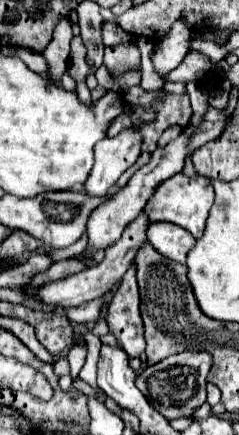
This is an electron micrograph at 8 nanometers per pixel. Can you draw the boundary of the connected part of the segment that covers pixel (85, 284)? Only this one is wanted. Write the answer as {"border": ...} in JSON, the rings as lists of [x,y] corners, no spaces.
{"border":[[[140,213],[140,215],[124,229],[122,237],[120,237],[112,247],[106,249],[106,257],[104,257],[102,263],[98,263],[98,265],[94,265],[94,267],[88,267],[88,269],[84,269],[84,271],[76,273],[76,275],[70,275],[68,279],[52,281],[52,283],[40,285],[38,291],[36,291],[34,287],[30,287],[30,285],[24,285],[24,287],[20,289],[20,293],[22,293],[26,299],[34,301],[34,303],[54,305],[54,307],[64,307],[64,309],[76,307],[76,305],[82,305],[82,303],[86,303],[86,301],[92,301],[92,299],[96,299],[96,297],[106,295],[116,283],[120,283],[124,271],[126,271],[128,265],[134,261],[134,257],[136,257],[140,245],[146,241],[146,227],[148,227],[148,223],[150,223],[148,217],[146,217],[144,213]]]}

